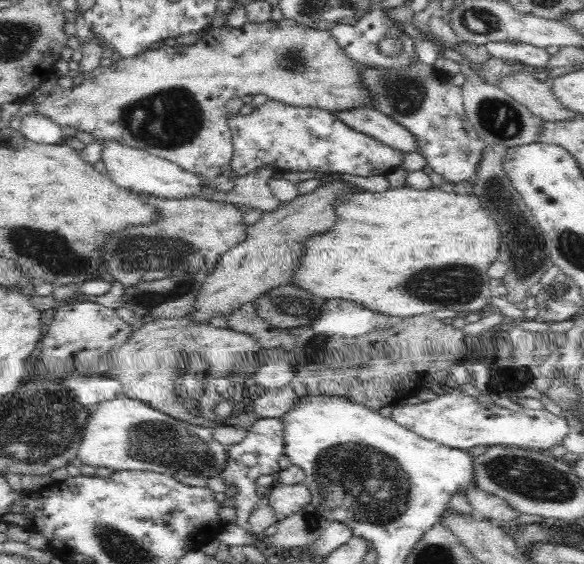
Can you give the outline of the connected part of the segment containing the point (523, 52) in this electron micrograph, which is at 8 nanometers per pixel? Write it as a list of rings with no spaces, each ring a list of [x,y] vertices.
[[[507,41],[491,42],[485,44],[488,53],[493,58],[517,60],[518,63],[536,68],[546,68],[549,64],[549,53],[545,49],[523,43],[507,43]]]

